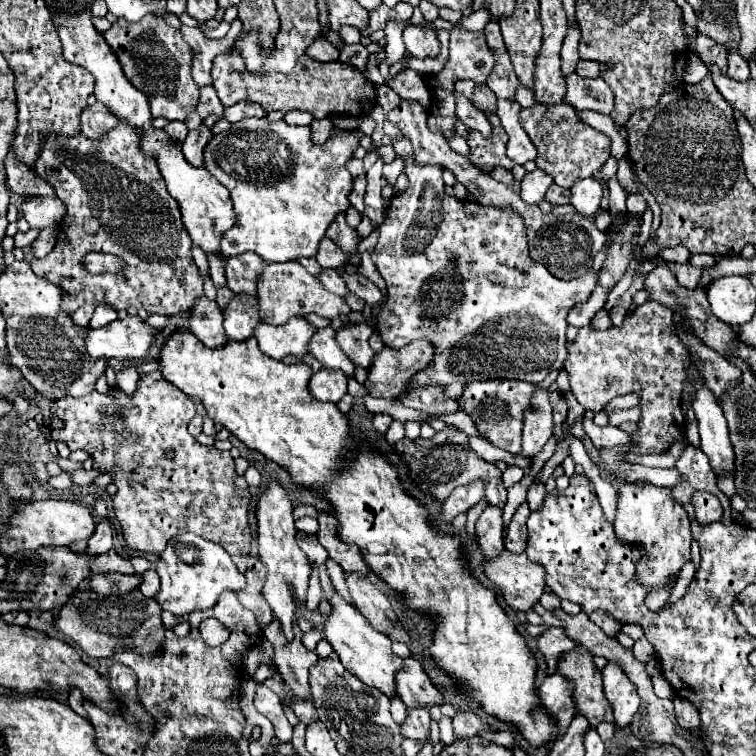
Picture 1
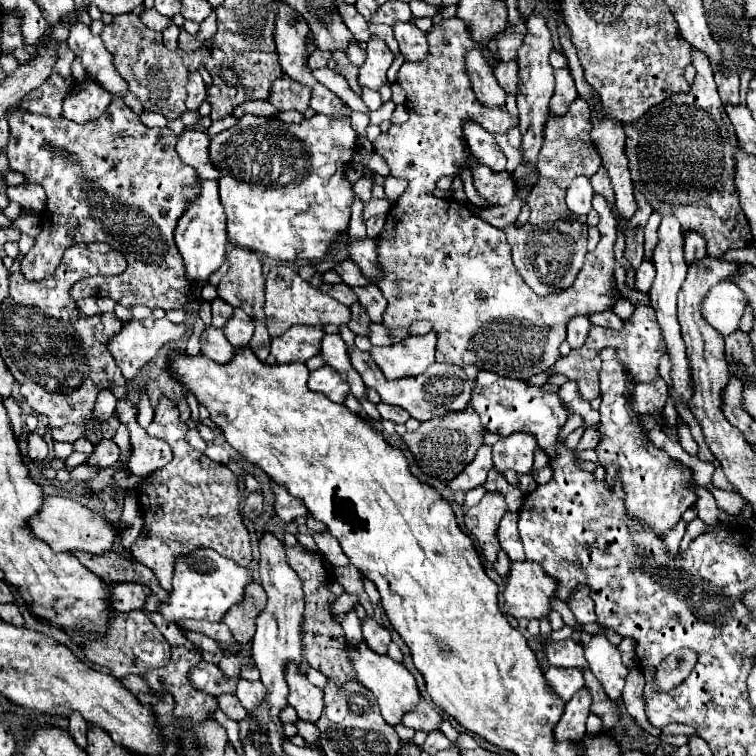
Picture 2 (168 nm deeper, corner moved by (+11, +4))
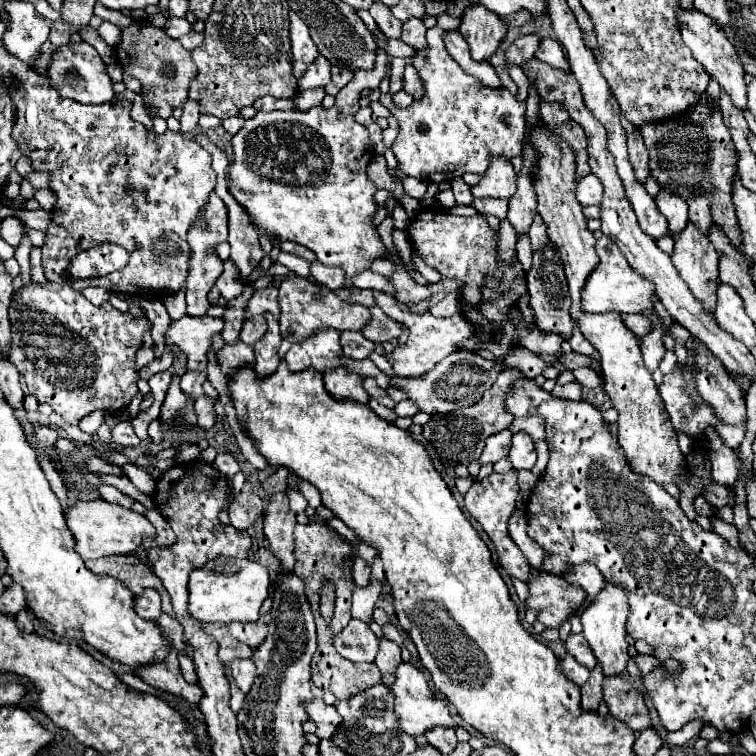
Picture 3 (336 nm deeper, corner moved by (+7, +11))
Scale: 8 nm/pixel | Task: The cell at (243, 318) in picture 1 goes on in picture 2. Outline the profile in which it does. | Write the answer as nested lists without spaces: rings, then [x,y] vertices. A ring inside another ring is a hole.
[[[234,309],[232,317],[226,321],[226,325],[222,327],[222,331],[224,331],[226,339],[234,347],[244,347],[252,339],[254,323],[252,323],[252,319],[242,309]]]

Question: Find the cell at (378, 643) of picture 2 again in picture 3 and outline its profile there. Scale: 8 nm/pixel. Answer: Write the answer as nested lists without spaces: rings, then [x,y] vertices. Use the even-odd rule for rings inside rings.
[[[384,638],[380,640],[380,652],[376,656],[376,666],[382,672],[382,682],[388,686],[392,684],[392,672],[396,670],[396,664],[400,664],[400,648],[396,642]]]

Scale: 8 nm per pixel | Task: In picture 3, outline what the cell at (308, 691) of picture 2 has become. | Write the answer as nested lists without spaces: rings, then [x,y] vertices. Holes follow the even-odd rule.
[[[312,700],[308,704],[304,704],[310,718],[316,722],[318,730],[316,736],[324,738],[324,740],[332,740],[332,736],[336,734],[338,726],[342,724],[342,716],[336,712],[334,706],[326,706],[324,700]]]

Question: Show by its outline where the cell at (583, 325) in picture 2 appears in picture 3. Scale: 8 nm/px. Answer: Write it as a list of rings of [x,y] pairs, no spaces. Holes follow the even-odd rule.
[[[576,326],[574,328],[574,334],[572,334],[572,338],[570,338],[570,346],[572,346],[572,350],[574,352],[578,352],[578,354],[586,354],[586,356],[594,356],[594,346],[582,336],[582,332],[580,332],[580,328]]]

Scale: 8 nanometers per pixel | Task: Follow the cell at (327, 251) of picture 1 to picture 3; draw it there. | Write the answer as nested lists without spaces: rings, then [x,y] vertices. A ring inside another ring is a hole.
[[[366,270],[366,272],[362,272],[360,276],[356,274],[356,278],[354,278],[352,282],[354,282],[356,288],[372,288],[372,290],[388,292],[388,294],[396,296],[396,290],[394,290],[394,286],[388,282],[388,278],[376,274],[376,272],[372,272],[372,270]]]

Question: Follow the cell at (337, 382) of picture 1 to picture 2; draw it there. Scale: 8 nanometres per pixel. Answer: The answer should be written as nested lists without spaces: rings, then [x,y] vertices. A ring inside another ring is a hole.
[[[324,365],[316,371],[310,373],[308,377],[308,387],[316,393],[322,393],[326,395],[328,399],[332,399],[334,403],[342,403],[342,399],[350,393],[348,385],[342,381],[342,377],[338,375],[336,369]]]

